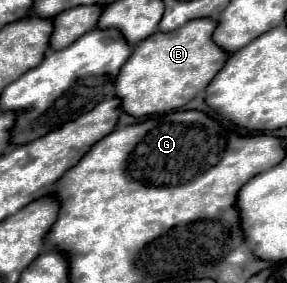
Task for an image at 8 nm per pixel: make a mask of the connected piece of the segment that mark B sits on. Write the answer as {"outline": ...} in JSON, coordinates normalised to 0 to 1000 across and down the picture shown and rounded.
{"outline":[[[686,64],[603,113],[540,113],[484,148],[401,290],[401,339],[422,346],[429,389],[470,417],[582,403],[700,332],[721,290],[749,276],[749,247],[770,247],[798,205],[784,177],[735,148],[735,106],[749,106],[749,71]]]}

